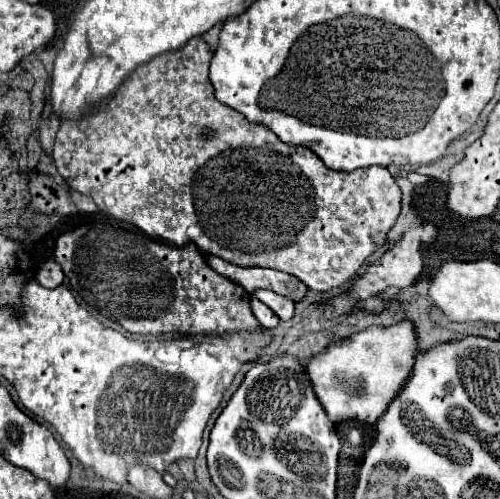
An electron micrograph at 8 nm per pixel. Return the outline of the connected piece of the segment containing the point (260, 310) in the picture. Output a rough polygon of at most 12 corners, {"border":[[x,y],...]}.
{"border":[[251,298],[251,310],[267,330],[279,326],[277,314],[257,298]]}

